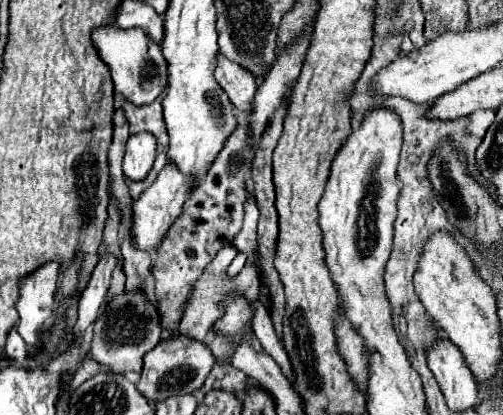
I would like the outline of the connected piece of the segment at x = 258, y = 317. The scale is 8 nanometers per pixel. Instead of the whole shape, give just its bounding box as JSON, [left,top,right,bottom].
[252,300,295,384]

